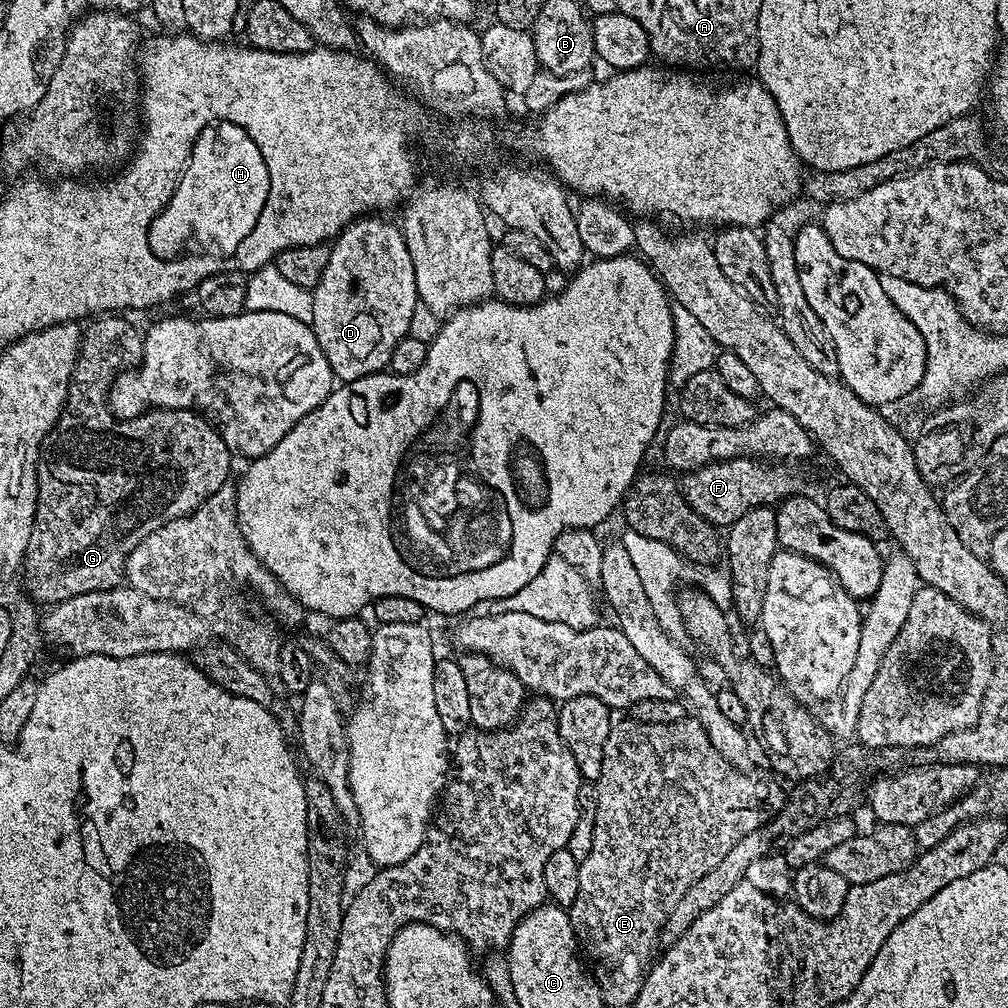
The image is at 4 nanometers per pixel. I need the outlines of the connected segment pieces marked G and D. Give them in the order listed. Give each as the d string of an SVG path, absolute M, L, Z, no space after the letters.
M108 314L103 318L96 318L91 321L92 324L89 328L85 327L82 332L82 339L80 342L80 353L76 359L76 365L72 371L72 381L68 383L68 393L66 394L66 402L64 403L64 408L60 411L60 416L56 420L56 425L48 431L48 437L44 439L40 444L40 457L36 460L36 517L34 518L34 526L32 527L32 533L30 534L30 542L26 546L24 551L24 563L22 565L22 576L24 572L24 588L29 597L33 601L39 602L44 606L51 606L54 604L59 604L61 600L69 600L74 598L78 594L90 594L91 592L101 592L102 590L110 590L111 588L121 587L122 581L124 580L124 567L128 561L129 554L134 550L136 546L147 535L153 534L154 531L158 530L162 526L166 526L168 522L174 519L180 519L183 516L190 515L204 500L210 498L220 487L227 485L230 478L228 475L232 472L232 460L234 461L234 453L231 448L226 446L224 437L220 435L219 431L203 415L197 414L190 408L154 408L149 411L143 412L140 416L135 416L129 420L117 420L115 416L112 415L112 409L108 407L108 391L112 389L112 382L117 376L122 372L127 372L136 367L139 364L142 354L144 353L144 332L141 329L136 329L130 321L127 320L127 315L124 314Z
M379 215L353 220L330 247L330 262L322 282L311 289L314 318L311 330L337 381L372 376L388 368L394 346L408 335L417 304L414 262L406 250L404 233Z

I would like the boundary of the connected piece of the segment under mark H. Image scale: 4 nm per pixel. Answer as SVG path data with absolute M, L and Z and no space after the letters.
M227 122L209 123L198 134L196 145L188 156L188 164L179 173L176 189L171 189L167 206L158 213L148 227L148 245L155 256L176 258L187 246L188 240L197 240L201 249L213 253L231 254L242 246L242 242L260 222L262 206L266 206L266 198L270 190L270 174L264 161L264 152L259 144L250 138L240 124Z

